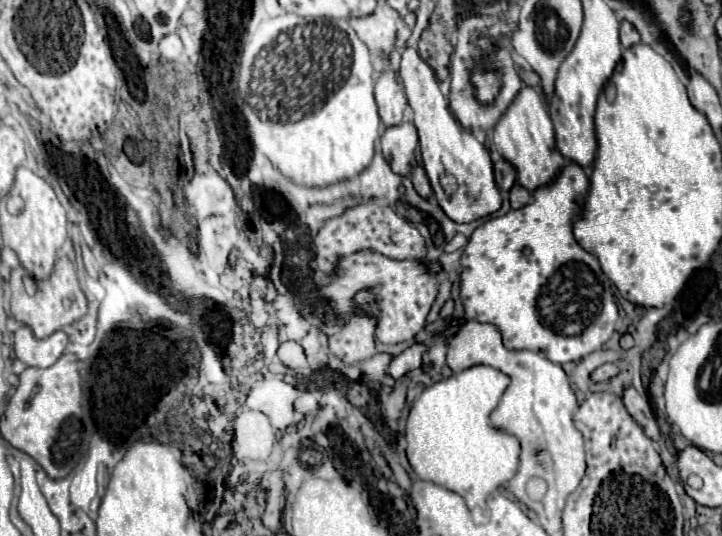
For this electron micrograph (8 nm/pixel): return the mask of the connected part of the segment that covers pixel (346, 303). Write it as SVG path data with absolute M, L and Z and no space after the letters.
M358 252L348 258L342 258L340 268L342 272L338 276L326 278L326 298L338 314L350 314L354 294L362 288L370 288L374 290L378 302L376 338L382 344L400 344L416 338L416 334L424 328L426 316L438 292L438 280L434 274L424 270L418 262L398 262L374 252Z

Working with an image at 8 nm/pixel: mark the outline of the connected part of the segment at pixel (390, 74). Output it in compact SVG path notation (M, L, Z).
M384 70L376 78L374 96L376 96L378 112L380 112L384 126L394 126L394 124L400 124L404 120L408 100L406 100L404 88L398 82L394 70Z

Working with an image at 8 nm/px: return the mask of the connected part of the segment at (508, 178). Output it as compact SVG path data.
M498 160L494 164L494 176L496 176L496 184L500 190L510 190L516 184L516 170L506 160Z

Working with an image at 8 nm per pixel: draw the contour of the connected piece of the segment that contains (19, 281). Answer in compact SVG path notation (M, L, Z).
M60 258L54 266L52 276L46 280L32 279L26 284L24 283L24 276L26 276L24 268L12 270L10 306L12 306L14 318L20 320L22 324L30 326L36 338L48 338L48 334L54 334L56 330L80 320L86 314L88 302L86 302L84 292L80 290L80 284L76 278L76 268L68 258Z

